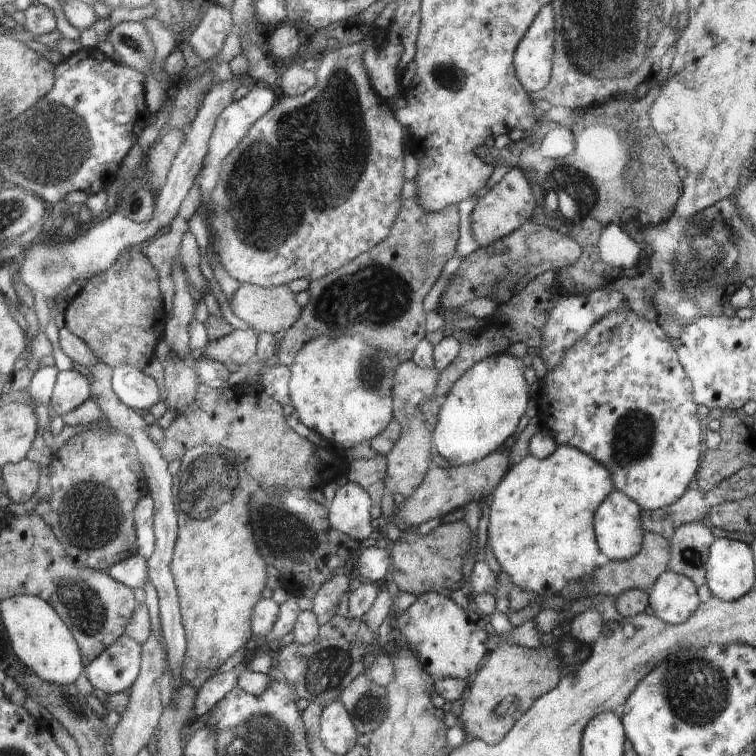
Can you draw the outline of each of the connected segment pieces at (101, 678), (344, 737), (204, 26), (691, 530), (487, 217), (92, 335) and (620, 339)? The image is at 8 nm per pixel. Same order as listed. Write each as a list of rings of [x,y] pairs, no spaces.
[[[127,634],[116,645],[105,650],[96,661],[85,668],[85,674],[95,688],[102,689],[108,695],[130,691],[141,675],[143,667],[143,645]]]
[[[340,700],[324,706],[320,717],[319,736],[330,752],[345,755],[356,744],[355,723],[348,708]]]
[[[212,4],[190,32],[189,45],[206,64],[222,50],[232,27],[231,11],[220,4]]]
[[[684,523],[671,536],[673,560],[670,561],[670,571],[686,575],[699,587],[707,583],[704,578],[707,568],[704,568],[704,564],[709,562],[708,548],[712,548],[715,541],[710,529],[708,524]]]
[[[511,167],[503,176],[500,182],[489,188],[485,196],[480,196],[478,203],[472,212],[472,230],[476,242],[480,247],[492,245],[493,242],[500,240],[502,237],[508,236],[516,229],[528,221],[532,212],[536,212],[536,204],[534,204],[534,194],[530,190],[530,184],[526,180],[528,176],[518,167]]]
[[[140,248],[126,249],[112,269],[92,277],[66,310],[66,326],[83,338],[100,360],[114,368],[134,365],[146,370],[146,366],[158,360],[158,346],[162,346],[162,340],[166,341],[169,320],[170,314],[166,310],[165,295],[162,292],[162,273]]]
[[[626,306],[626,309],[616,309],[601,318],[581,340],[575,342],[574,346],[566,352],[564,358],[556,368],[549,370],[544,377],[542,385],[546,396],[548,396],[548,406],[544,406],[544,414],[548,414],[548,418],[544,417],[546,424],[545,432],[557,441],[558,446],[568,445],[585,452],[597,459],[604,466],[607,466],[613,472],[613,482],[616,484],[616,490],[622,491],[629,495],[631,499],[636,501],[642,510],[648,509],[655,511],[662,507],[672,505],[673,502],[680,500],[687,492],[688,484],[694,480],[694,476],[698,475],[700,464],[700,442],[702,442],[702,428],[696,416],[696,403],[693,398],[693,381],[686,374],[685,367],[681,365],[680,356],[677,350],[672,348],[672,344],[668,342],[664,328],[657,322],[644,318],[636,314],[632,309]]]

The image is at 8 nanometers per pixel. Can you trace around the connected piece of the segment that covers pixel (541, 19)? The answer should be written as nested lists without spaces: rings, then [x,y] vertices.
[[[548,3],[537,12],[514,51],[514,70],[527,91],[542,90],[552,80],[555,28],[556,12]]]

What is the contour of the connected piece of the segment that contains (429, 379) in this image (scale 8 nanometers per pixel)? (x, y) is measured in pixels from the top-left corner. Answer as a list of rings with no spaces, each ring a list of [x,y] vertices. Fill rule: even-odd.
[[[412,359],[398,365],[397,377],[394,378],[394,418],[401,426],[401,433],[393,449],[385,455],[388,472],[385,487],[390,492],[400,492],[405,498],[413,493],[424,481],[426,470],[430,466],[432,454],[432,430],[436,424],[438,404],[434,400],[434,386],[440,382],[439,371],[419,367]]]

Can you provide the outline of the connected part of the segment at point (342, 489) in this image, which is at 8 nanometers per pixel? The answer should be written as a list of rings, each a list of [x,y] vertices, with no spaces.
[[[346,483],[336,489],[330,505],[330,522],[342,534],[368,538],[379,533],[379,525],[370,516],[371,498],[360,485]]]

